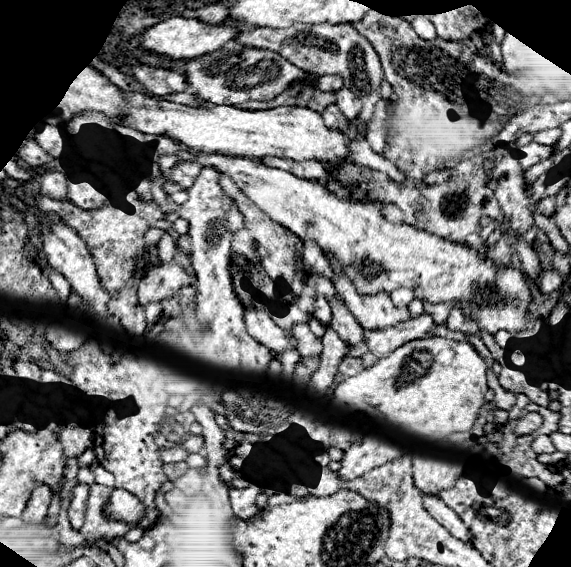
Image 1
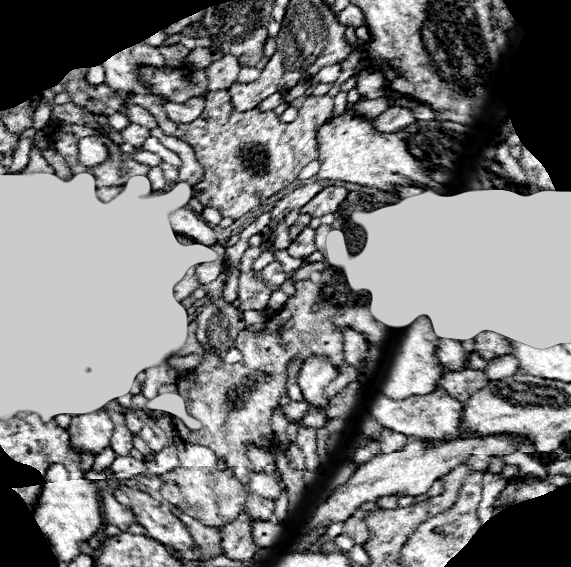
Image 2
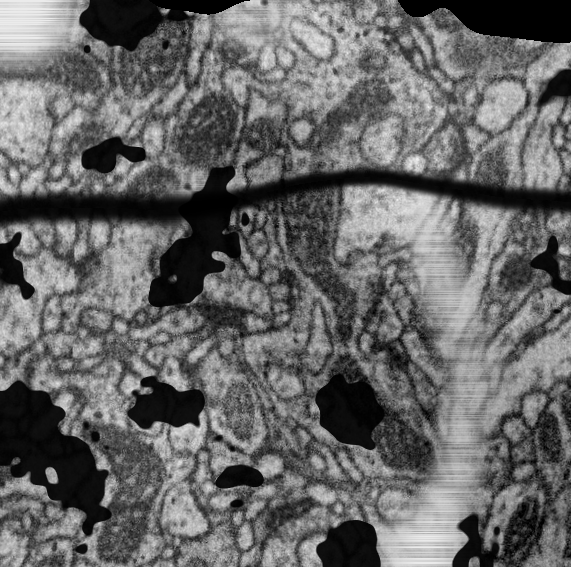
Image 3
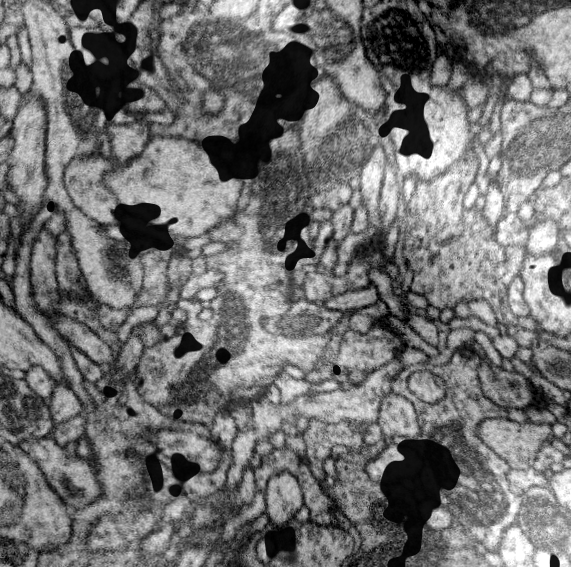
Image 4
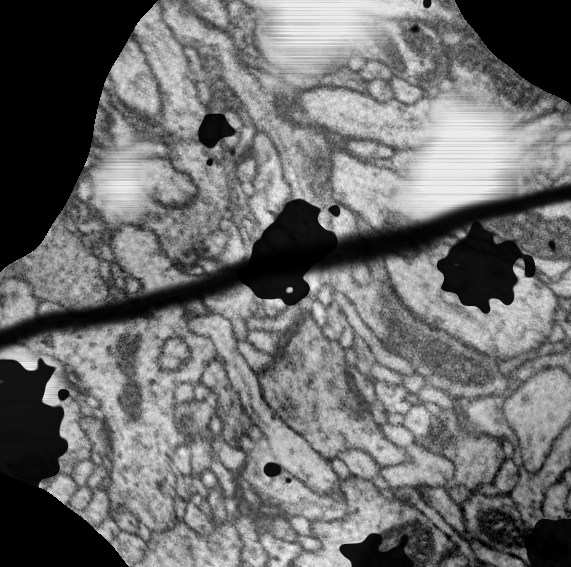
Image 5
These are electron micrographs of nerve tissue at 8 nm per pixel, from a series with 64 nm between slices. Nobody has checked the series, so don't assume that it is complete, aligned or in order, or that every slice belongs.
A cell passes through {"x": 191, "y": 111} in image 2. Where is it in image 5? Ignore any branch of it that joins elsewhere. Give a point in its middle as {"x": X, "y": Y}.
{"x": 201, "y": 524}

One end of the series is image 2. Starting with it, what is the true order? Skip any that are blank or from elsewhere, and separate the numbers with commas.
2, 4, 3, 5, 1

